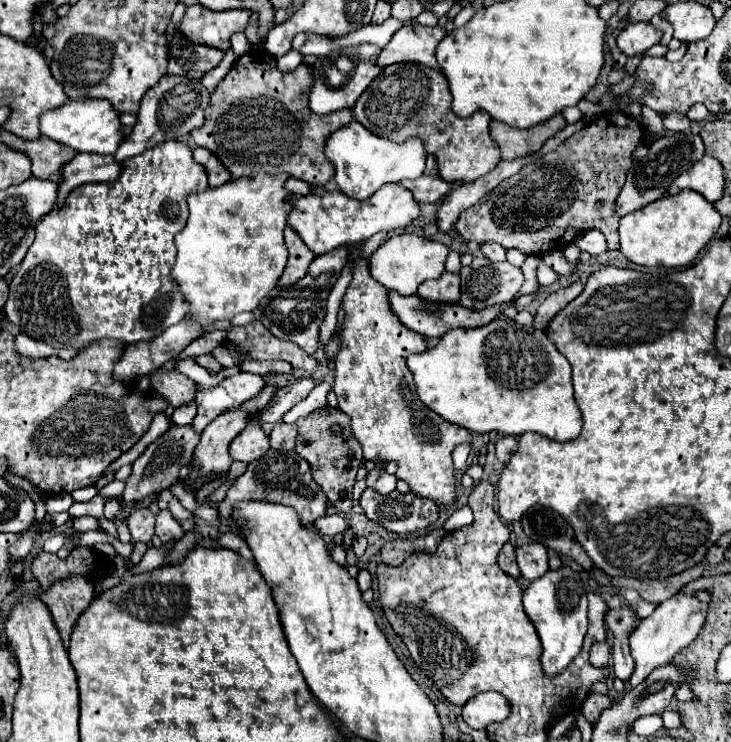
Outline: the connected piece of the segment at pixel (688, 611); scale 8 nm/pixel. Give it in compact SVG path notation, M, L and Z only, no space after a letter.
M684 593L672 595L670 599L660 603L654 609L654 613L650 617L642 619L640 625L630 633L630 651L632 651L632 657L636 657L636 669L634 669L634 673L632 673L628 683L632 687L636 687L656 667L660 667L664 663L670 663L672 657L678 651L682 651L684 647L688 647L696 639L696 635L700 633L700 627L706 621L706 615L708 615L708 605L698 601L696 597L684 595Z

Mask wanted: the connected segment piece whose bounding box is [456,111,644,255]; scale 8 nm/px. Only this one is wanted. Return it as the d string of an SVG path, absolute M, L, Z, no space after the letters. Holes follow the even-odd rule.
M622 111L602 113L594 123L584 127L566 139L556 151L544 155L536 163L524 167L524 171L516 173L512 179L506 179L496 187L496 191L488 193L480 203L468 207L460 213L456 221L458 233L464 241L494 241L504 249L518 249L526 255L544 255L548 251L560 251L568 247L576 235L588 229L600 229L606 235L608 249L618 249L618 221L612 213L612 205L616 195L620 193L626 173L632 165L632 151L644 139L644 127ZM602 201L602 207L596 209L596 203Z

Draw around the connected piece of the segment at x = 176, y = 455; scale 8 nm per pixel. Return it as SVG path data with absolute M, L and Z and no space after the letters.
M172 425L168 433L164 433L162 437L158 437L134 463L132 463L132 473L126 479L126 489L122 493L122 505L124 507L132 507L136 503L140 503L144 497L160 493L164 489L168 489L172 483L178 481L178 471L182 465L188 465L192 459L192 453L196 449L196 443L200 441L200 435L196 435L196 431L192 431L192 427L178 427Z

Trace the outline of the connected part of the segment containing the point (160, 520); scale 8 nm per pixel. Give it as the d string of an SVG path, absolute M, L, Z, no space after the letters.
M160 511L156 515L156 535L162 543L170 543L170 541L180 541L184 531L168 511Z

